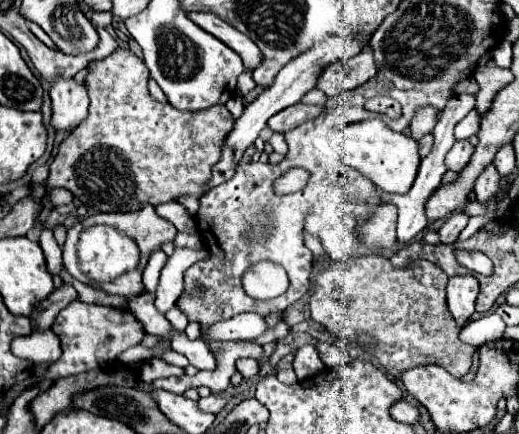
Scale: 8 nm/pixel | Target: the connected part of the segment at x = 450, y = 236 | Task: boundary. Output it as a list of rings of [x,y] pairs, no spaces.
[[[460,210],[454,212],[454,214],[442,224],[442,228],[438,230],[440,242],[442,242],[442,244],[452,244],[452,242],[456,242],[458,234],[466,228],[468,220],[470,220],[470,216],[468,216],[466,212],[460,212]]]

